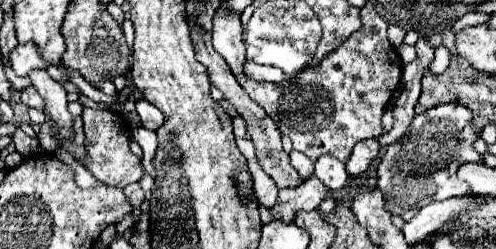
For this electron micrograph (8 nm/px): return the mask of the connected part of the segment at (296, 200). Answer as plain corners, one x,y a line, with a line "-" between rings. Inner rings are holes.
310,177
298,189
282,189
278,195
278,203
272,209
274,219
292,221
298,209
316,209
328,195
332,195
330,189
326,189
318,177

